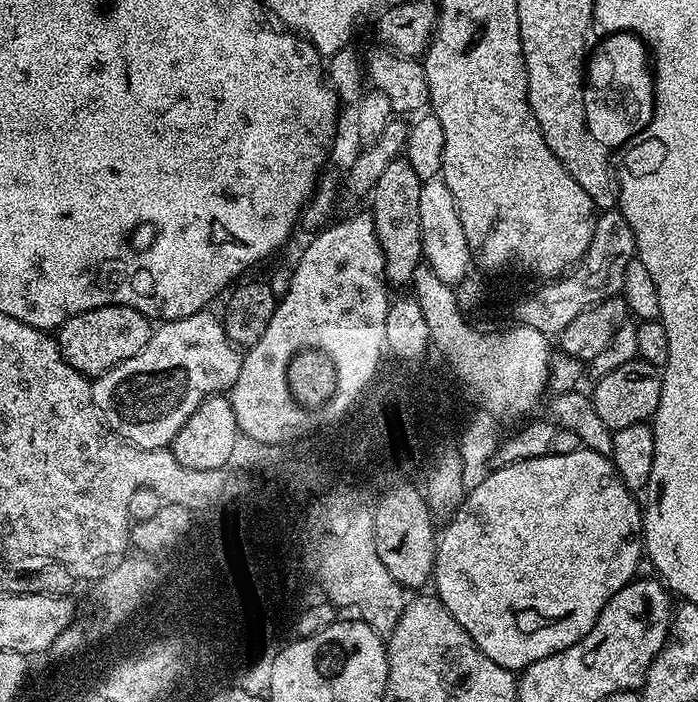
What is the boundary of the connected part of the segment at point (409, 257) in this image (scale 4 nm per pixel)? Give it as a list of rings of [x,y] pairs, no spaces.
[[[407,158],[392,160],[370,184],[370,215],[384,255],[384,279],[389,285],[408,284],[416,276],[416,267],[422,264],[422,222],[418,218],[418,194],[421,180],[414,174]]]

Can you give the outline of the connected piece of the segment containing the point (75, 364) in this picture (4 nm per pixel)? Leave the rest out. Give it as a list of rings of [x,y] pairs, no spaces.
[[[111,304],[69,316],[68,321],[58,329],[58,343],[64,361],[71,368],[83,376],[95,378],[126,362],[126,358],[134,358],[134,354],[141,352],[146,342],[150,342],[153,331],[153,321],[143,316],[137,308]]]

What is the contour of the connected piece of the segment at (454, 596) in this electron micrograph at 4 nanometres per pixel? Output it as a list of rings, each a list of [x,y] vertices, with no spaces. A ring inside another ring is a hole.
[[[581,446],[574,454],[558,454],[552,452],[547,456],[539,456],[538,458],[526,458],[522,462],[514,462],[510,466],[505,468],[492,468],[489,471],[489,476],[485,480],[480,480],[476,485],[467,489],[464,501],[461,502],[460,507],[456,509],[452,520],[445,526],[444,530],[439,533],[438,543],[436,545],[436,567],[434,569],[434,589],[435,595],[446,606],[446,610],[450,610],[452,617],[458,622],[458,626],[462,626],[462,630],[466,630],[466,634],[470,634],[470,638],[475,642],[482,650],[482,654],[486,654],[486,658],[490,658],[494,662],[498,662],[498,666],[503,668],[511,668],[513,670],[523,670],[531,666],[534,662],[538,662],[542,658],[546,658],[550,654],[555,652],[561,652],[566,650],[570,646],[574,646],[579,640],[585,636],[585,634],[592,629],[598,622],[600,612],[606,606],[606,602],[610,602],[610,598],[614,598],[614,594],[618,594],[618,590],[622,590],[626,585],[631,584],[634,577],[637,575],[636,567],[640,564],[640,556],[645,555],[644,551],[644,526],[642,523],[642,508],[638,503],[636,505],[637,497],[624,485],[619,474],[616,472],[616,468],[612,464],[609,457],[598,454],[597,452],[591,452],[588,448]]]

